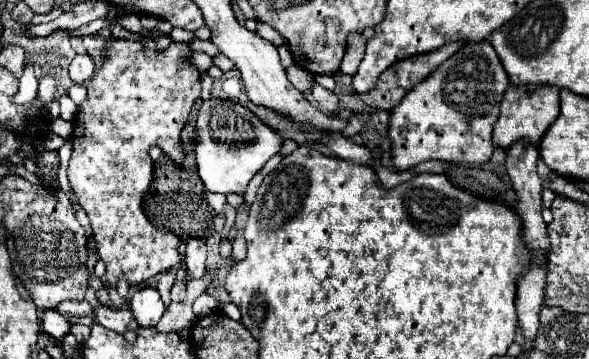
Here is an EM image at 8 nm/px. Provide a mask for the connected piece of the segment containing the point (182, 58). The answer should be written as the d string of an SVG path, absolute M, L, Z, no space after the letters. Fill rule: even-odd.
M112 40L106 44L106 60L102 68L86 82L88 98L78 106L72 132L72 158L68 164L70 186L86 210L94 238L98 244L98 256L106 264L106 280L110 288L116 288L120 276L126 276L130 286L140 284L164 270L182 264L178 246L180 236L158 230L144 214L142 200L154 182L154 162L148 154L152 146L158 146L170 160L184 164L186 150L180 140L180 132L188 122L194 100L200 98L200 72L190 62L192 50L186 42L176 42L176 50L148 50L140 42Z

